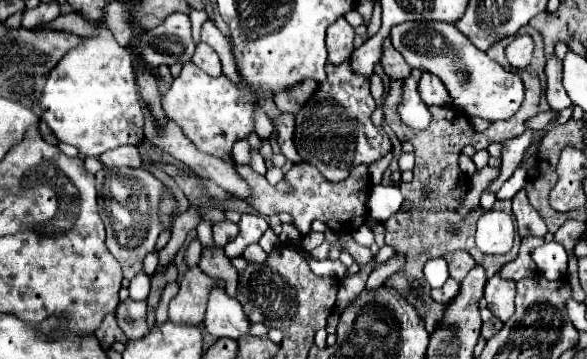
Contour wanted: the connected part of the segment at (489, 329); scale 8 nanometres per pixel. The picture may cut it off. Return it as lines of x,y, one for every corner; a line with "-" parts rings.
481,306
481,318
483,318
483,328
481,328
481,336
485,338
485,340
489,340
501,326
503,326
503,322
499,322
491,312
489,312
489,308
487,306

